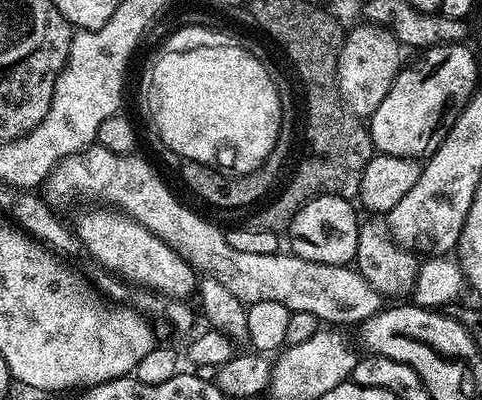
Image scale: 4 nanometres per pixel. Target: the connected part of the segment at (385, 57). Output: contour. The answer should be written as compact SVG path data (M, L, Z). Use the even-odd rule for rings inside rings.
M366 22L360 23L360 28L355 28L343 36L341 50L339 51L339 65L337 74L339 75L340 96L347 104L347 109L353 114L362 118L369 118L381 106L385 94L389 94L389 86L393 86L395 76L400 68L404 67L403 60L404 49L396 36L392 36L385 28L377 28Z

